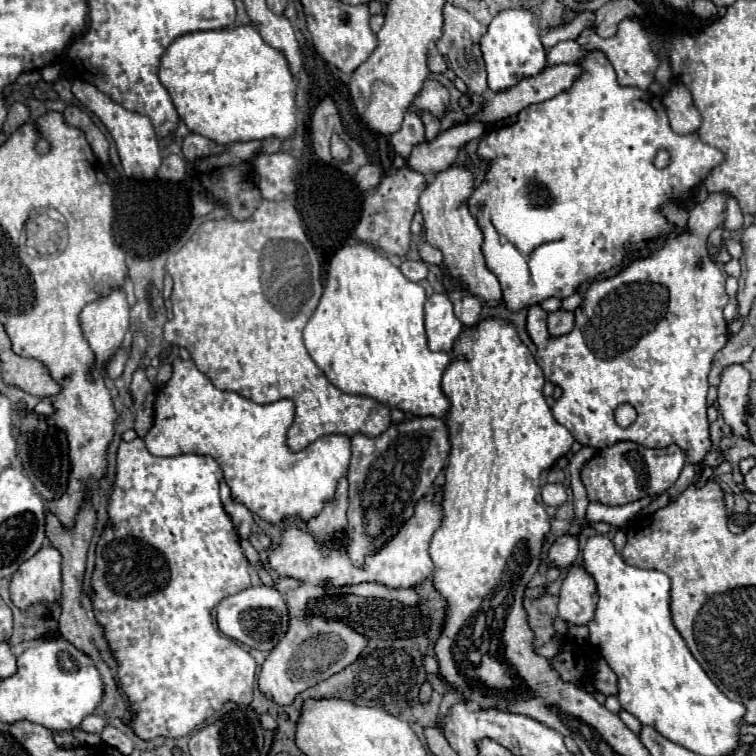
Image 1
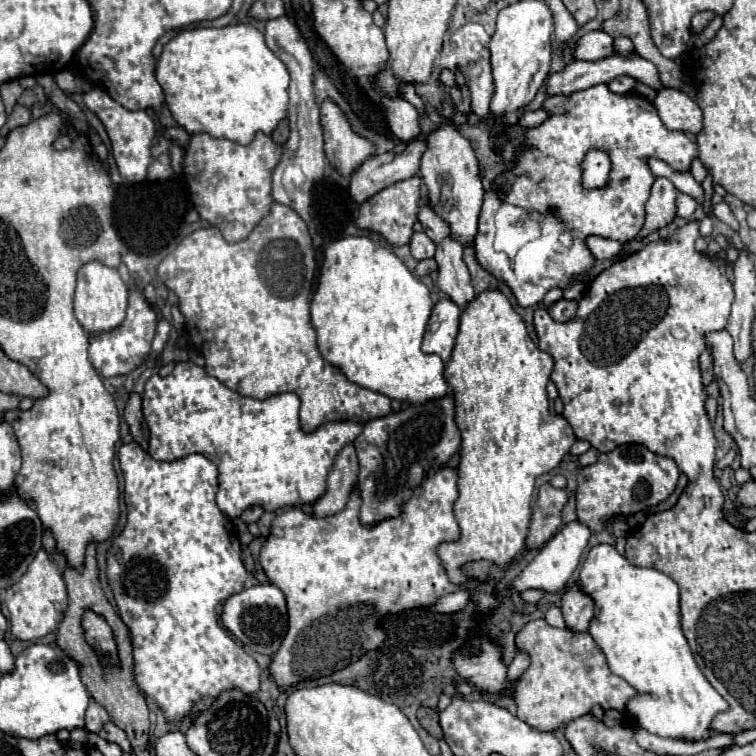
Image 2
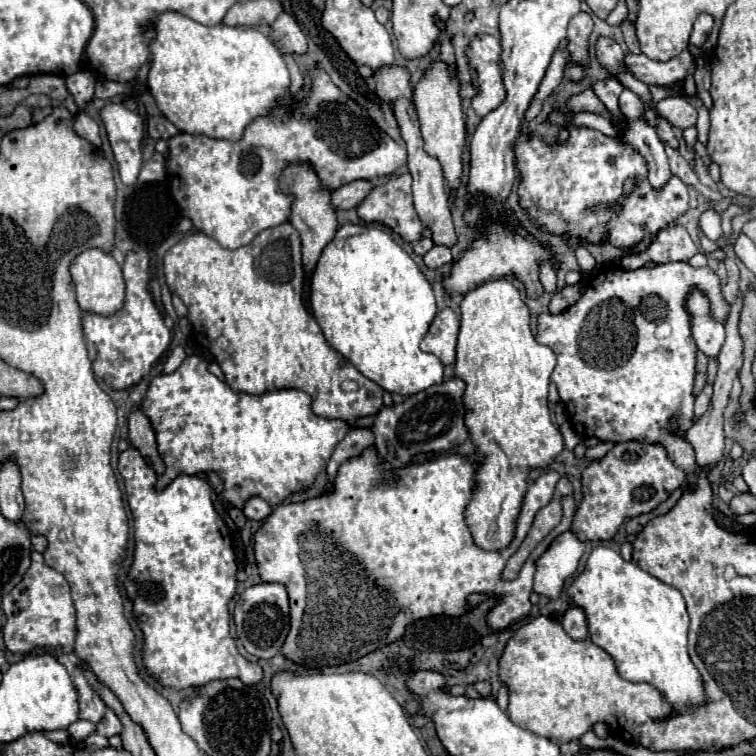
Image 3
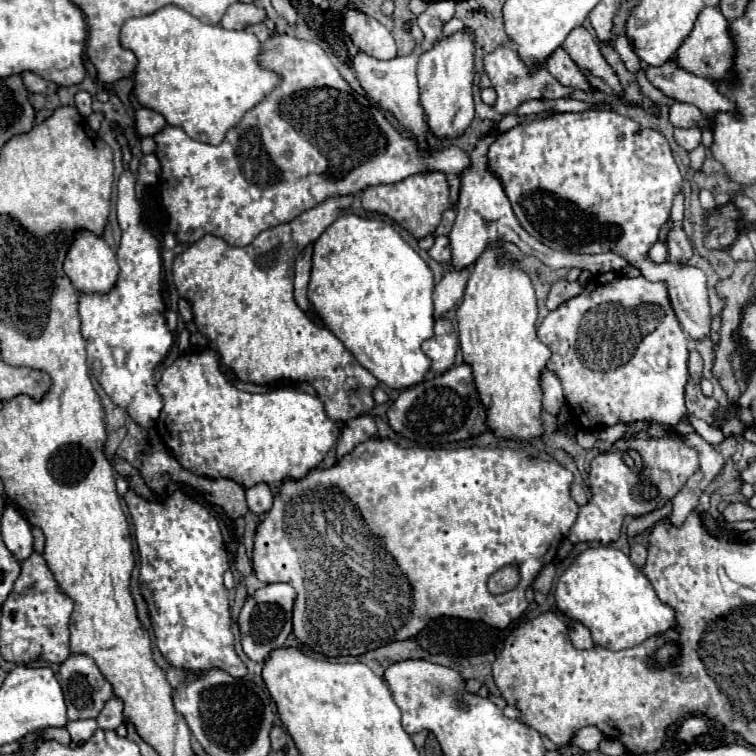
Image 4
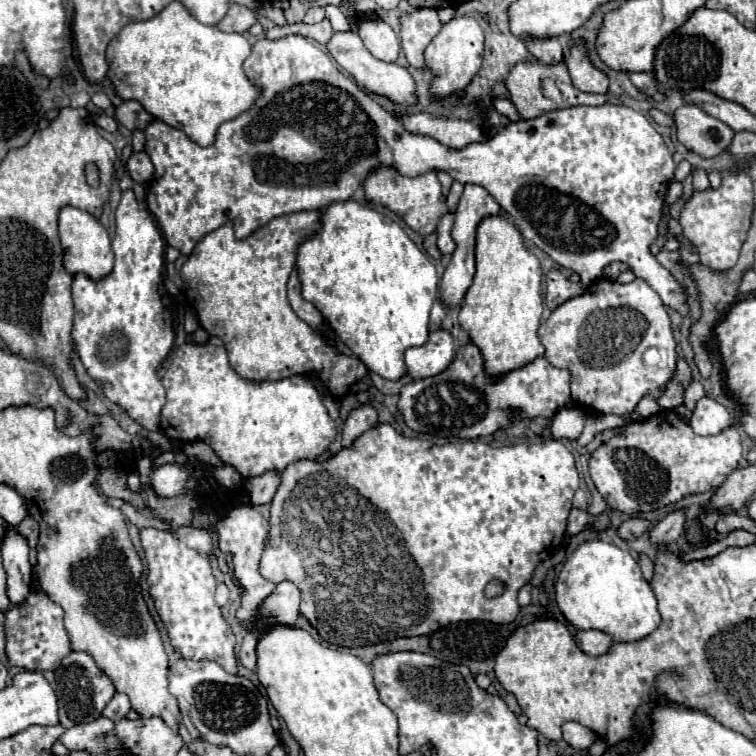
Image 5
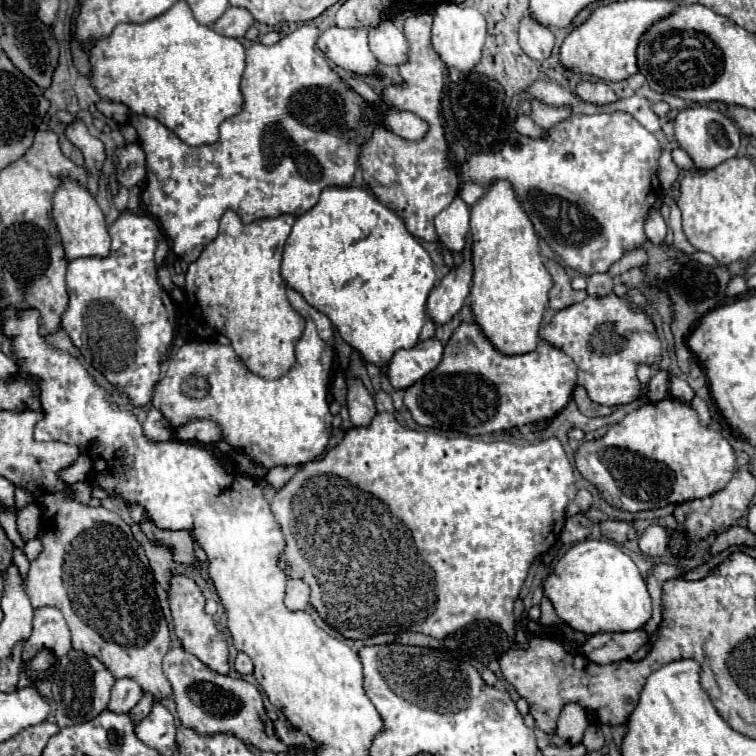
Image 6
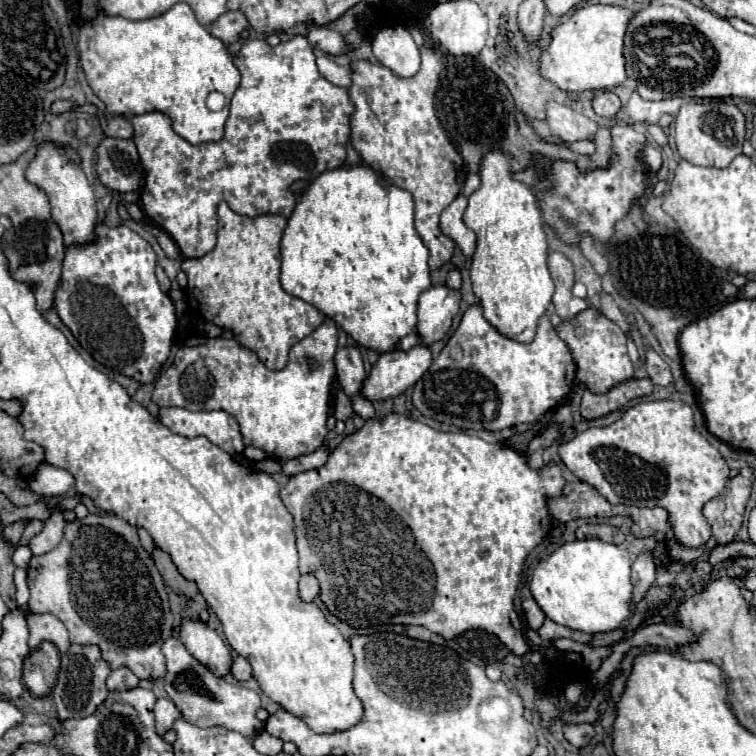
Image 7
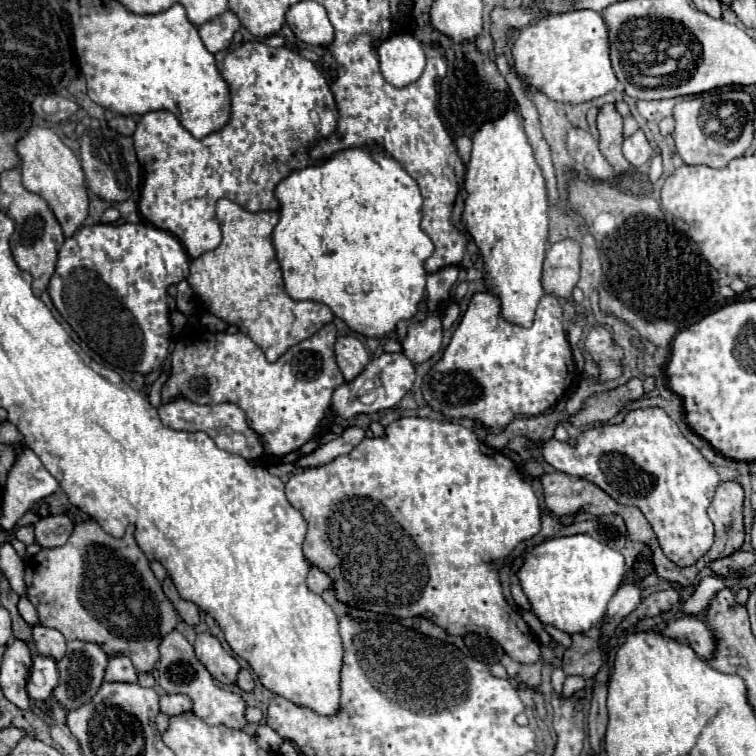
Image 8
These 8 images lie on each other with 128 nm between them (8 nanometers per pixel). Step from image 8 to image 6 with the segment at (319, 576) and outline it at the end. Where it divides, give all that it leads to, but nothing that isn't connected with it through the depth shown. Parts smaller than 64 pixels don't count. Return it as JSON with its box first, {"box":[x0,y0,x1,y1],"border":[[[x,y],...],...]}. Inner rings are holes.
{"box":[284,580,310,612],"border":[[[288,580],[286,596],[284,596],[284,604],[288,610],[292,612],[304,610],[308,606],[308,596],[310,596],[308,584],[304,584],[302,580]]]}

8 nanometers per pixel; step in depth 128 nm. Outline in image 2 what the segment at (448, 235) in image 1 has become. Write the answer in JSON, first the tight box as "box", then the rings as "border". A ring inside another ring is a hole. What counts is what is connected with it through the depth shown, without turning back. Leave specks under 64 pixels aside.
{"box":[420,124,482,246],"border":[[[452,124],[438,126],[426,138],[428,150],[422,156],[420,176],[426,186],[426,198],[432,210],[450,226],[450,236],[462,246],[470,246],[478,232],[478,214],[482,206],[482,180],[478,160],[470,142],[458,134]]]}

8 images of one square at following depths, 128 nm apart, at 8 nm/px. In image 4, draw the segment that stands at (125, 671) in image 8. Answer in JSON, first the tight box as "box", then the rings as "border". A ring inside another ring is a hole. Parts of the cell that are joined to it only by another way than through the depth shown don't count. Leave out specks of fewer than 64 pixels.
{"box":[96,698,124,730],"border":[[[110,698],[104,706],[104,710],[100,712],[100,716],[96,718],[98,728],[102,730],[116,730],[124,720],[124,706],[118,698]]]}

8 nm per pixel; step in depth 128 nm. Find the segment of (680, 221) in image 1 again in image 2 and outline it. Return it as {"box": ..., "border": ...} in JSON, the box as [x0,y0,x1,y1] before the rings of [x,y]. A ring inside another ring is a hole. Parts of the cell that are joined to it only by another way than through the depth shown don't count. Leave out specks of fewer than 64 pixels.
{"box":[588,178,676,260],"border":[[[656,178],[650,200],[646,204],[646,222],[636,240],[644,240],[648,234],[668,226],[676,218],[676,188],[666,178]],[[588,238],[588,248],[598,260],[612,260],[622,252],[624,246],[616,246],[616,240],[606,240],[606,238]]]}

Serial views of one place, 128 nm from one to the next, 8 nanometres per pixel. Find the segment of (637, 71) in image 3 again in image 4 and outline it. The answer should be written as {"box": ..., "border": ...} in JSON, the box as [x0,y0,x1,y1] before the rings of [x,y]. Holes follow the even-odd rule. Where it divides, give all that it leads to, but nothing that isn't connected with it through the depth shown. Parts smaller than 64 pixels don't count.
{"box":[644,60,734,116],"border":[[[668,60],[662,66],[646,66],[644,74],[666,96],[696,104],[706,116],[734,110],[734,104],[718,92],[716,84],[692,72],[684,72],[676,60]]]}

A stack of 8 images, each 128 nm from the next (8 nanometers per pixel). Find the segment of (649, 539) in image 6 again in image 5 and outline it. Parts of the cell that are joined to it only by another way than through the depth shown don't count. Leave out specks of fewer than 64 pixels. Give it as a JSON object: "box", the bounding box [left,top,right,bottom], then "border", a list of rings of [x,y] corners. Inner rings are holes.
{"box":[650,508,686,544],"border":[[[684,508],[668,512],[666,518],[652,528],[650,540],[654,544],[672,544],[672,542],[676,542],[684,534],[684,522],[686,522],[686,510]]]}

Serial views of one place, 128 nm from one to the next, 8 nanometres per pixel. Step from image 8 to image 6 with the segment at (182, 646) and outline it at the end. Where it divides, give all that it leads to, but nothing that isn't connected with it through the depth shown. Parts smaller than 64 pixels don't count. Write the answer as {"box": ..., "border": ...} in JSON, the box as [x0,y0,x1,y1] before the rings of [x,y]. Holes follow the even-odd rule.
{"box":[164,648,288,752],"border":[[[172,648],[164,658],[164,676],[172,686],[172,696],[176,700],[178,716],[182,726],[192,728],[200,734],[234,734],[244,740],[244,744],[252,744],[260,752],[286,752],[288,746],[278,740],[274,734],[274,724],[266,716],[262,696],[256,686],[248,684],[244,678],[232,678],[210,670],[196,656],[188,654],[184,648]]]}

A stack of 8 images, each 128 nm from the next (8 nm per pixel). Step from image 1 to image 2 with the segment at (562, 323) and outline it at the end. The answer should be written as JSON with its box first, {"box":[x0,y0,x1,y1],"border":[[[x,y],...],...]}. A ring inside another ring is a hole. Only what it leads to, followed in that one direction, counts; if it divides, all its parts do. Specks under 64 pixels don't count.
{"box":[548,298,578,322],"border":[[[562,298],[556,304],[552,304],[548,312],[556,322],[568,322],[568,320],[572,320],[572,316],[576,316],[576,306],[578,306],[578,302]]]}

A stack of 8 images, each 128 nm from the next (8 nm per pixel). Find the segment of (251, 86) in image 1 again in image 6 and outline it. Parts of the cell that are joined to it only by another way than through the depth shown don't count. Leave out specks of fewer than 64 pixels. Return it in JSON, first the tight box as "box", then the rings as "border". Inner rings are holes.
{"box":[90,2,244,146],"border":[[[176,2],[168,12],[144,24],[118,24],[114,32],[96,42],[90,52],[92,84],[102,98],[122,102],[134,114],[144,114],[160,120],[182,142],[190,146],[214,144],[218,140],[218,126],[242,110],[240,78],[244,72],[244,46],[236,38],[220,36],[212,28],[194,20],[186,2]]]}

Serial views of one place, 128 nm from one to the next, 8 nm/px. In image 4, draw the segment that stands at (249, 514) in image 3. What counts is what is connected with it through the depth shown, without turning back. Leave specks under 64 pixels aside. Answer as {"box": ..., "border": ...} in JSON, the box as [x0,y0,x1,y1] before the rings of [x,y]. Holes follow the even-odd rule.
{"box":[246,484,272,514],"border":[[[256,484],[250,490],[246,490],[246,502],[250,512],[266,514],[272,508],[272,492],[266,484]]]}

